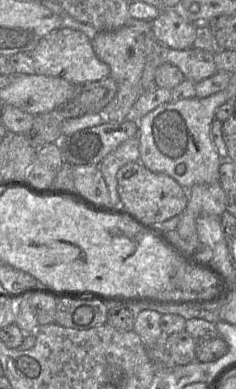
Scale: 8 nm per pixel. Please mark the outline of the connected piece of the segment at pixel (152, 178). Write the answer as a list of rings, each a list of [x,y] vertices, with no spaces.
[[[140,161],[123,165],[117,172],[117,181],[120,205],[144,222],[162,223],[181,215],[187,207],[188,190],[170,176],[150,171]]]

